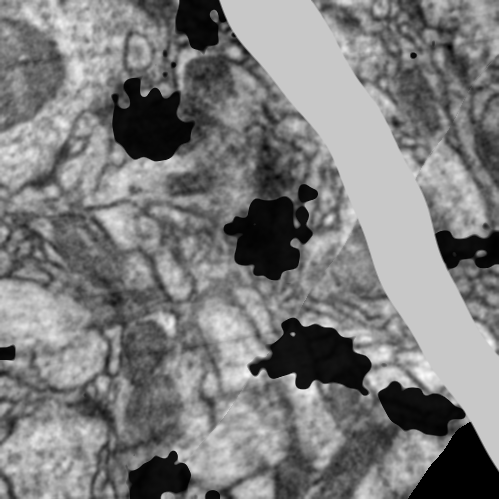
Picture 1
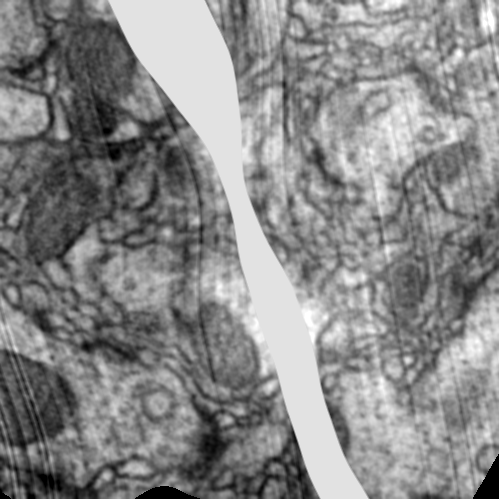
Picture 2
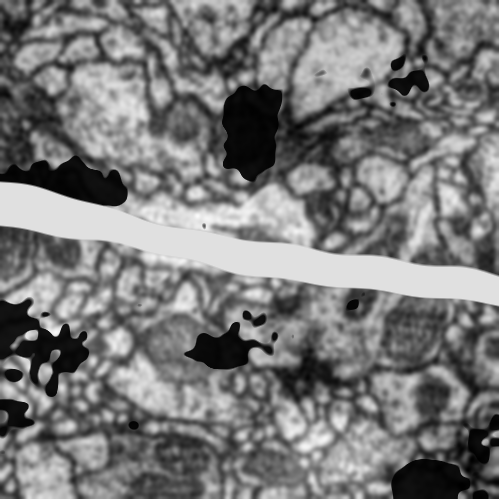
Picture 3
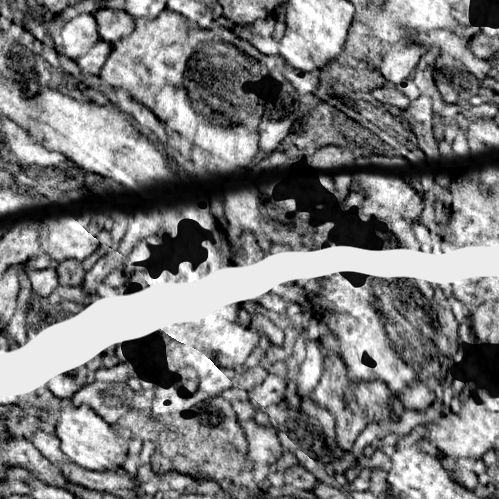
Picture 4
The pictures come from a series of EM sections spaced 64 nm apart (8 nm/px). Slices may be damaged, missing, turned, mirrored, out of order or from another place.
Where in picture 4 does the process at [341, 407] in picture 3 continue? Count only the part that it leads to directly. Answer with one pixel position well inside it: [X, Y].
[307, 375]

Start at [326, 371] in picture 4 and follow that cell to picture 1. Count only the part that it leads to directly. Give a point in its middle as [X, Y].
[352, 51]

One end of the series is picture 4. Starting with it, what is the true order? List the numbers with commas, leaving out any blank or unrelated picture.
4, 2, 1, 3

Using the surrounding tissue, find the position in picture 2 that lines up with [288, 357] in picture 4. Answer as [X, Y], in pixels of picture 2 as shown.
[359, 254]

